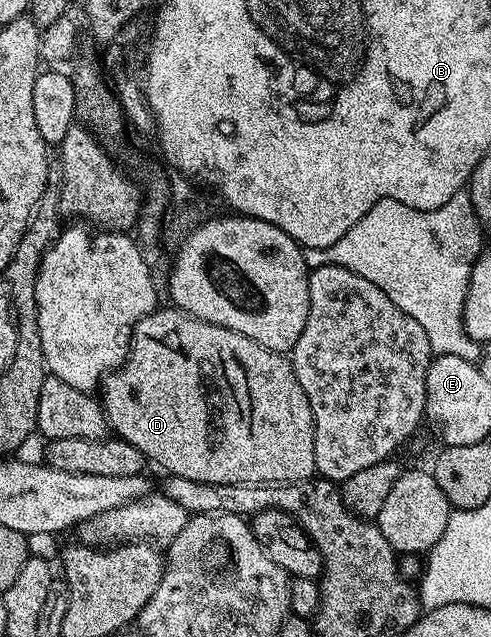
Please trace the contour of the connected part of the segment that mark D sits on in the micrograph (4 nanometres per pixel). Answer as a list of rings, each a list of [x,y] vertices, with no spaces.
[[[158,308],[153,313],[148,314],[143,320],[139,320],[139,324],[133,329],[133,339],[129,341],[129,354],[125,358],[124,364],[113,371],[112,374],[104,375],[103,381],[99,387],[99,401],[102,408],[105,410],[105,419],[109,421],[110,431],[116,437],[123,439],[127,444],[131,444],[135,448],[139,448],[139,452],[150,463],[153,462],[157,466],[162,466],[166,471],[166,475],[175,478],[186,478],[187,480],[195,480],[203,484],[255,484],[256,486],[263,486],[266,484],[280,484],[283,482],[305,482],[311,477],[314,477],[317,465],[315,464],[315,436],[313,435],[313,413],[311,412],[311,404],[307,400],[307,396],[303,392],[303,388],[299,388],[299,380],[293,371],[293,363],[284,353],[276,350],[268,350],[259,344],[255,344],[255,340],[251,340],[247,336],[239,336],[239,332],[231,332],[231,328],[223,328],[215,324],[207,324],[198,318],[192,318],[190,314],[185,314],[176,308]]]

